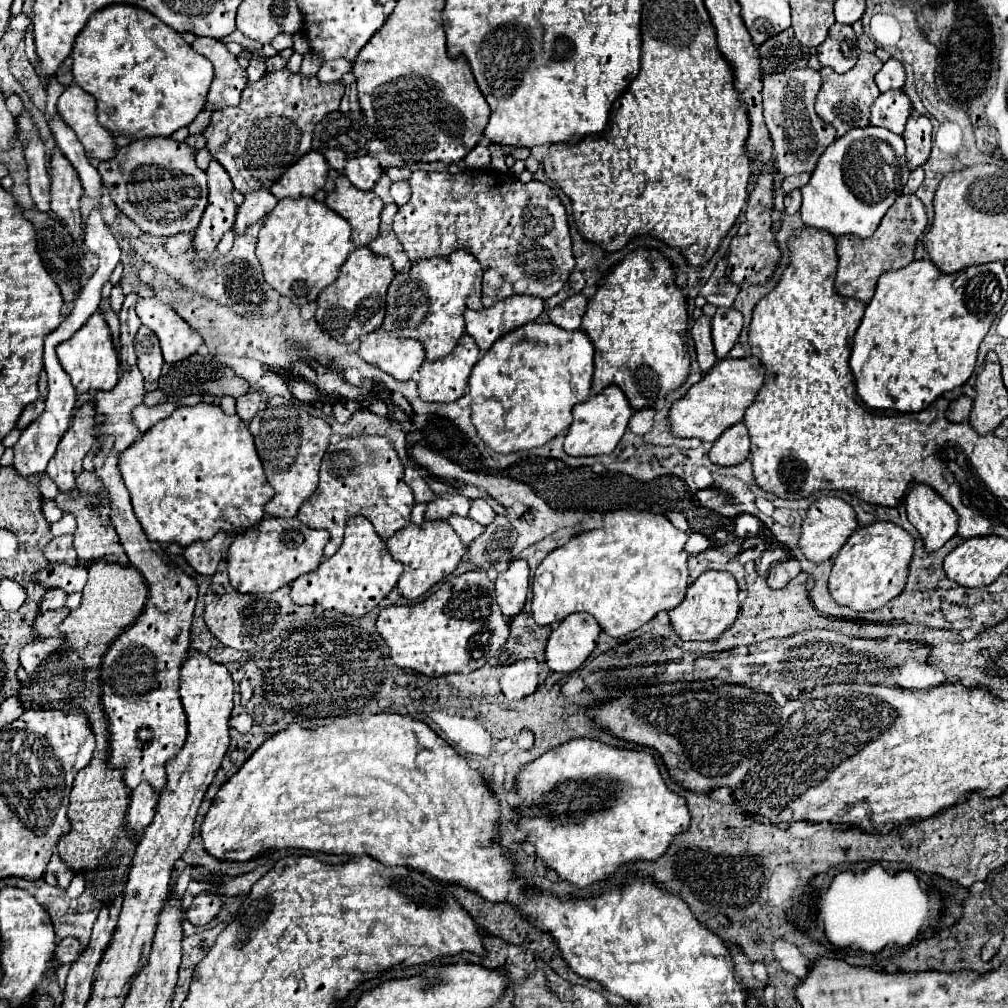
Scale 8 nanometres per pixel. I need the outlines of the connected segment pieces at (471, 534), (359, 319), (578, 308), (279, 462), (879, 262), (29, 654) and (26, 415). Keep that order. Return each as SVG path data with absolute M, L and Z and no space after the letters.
M449 516L449 520L447 520L451 526L453 526L453 530L461 536L461 540L463 540L463 544L465 546L469 546L469 542L473 542L477 536L481 536L483 534L483 526L481 524L477 524L475 520L471 520L469 516Z
M365 246L355 248L343 264L339 278L317 296L317 324L341 344L351 344L353 340L381 328L385 316L385 294L393 276L391 260L375 256Z
M583 292L571 294L567 300L549 310L549 320L565 330L577 330L581 326L581 318L585 314L587 298Z
M275 396L265 404L263 410L255 414L249 424L249 430L255 436L255 446L263 462L265 476L275 490L275 496L269 500L269 504L265 504L265 512L275 518L297 516L297 510L303 500L307 500L317 488L317 474L321 458L329 446L331 426L323 418L311 416L303 406Z
M899 196L895 204L889 208L887 216L881 220L877 232L871 238L855 238L855 236L841 236L837 238L837 276L835 276L835 288L841 296L851 296L863 302L869 302L877 278L887 270L897 270L907 266L913 260L915 244L923 230L927 228L927 214L923 208L923 202L917 196Z
M49 638L49 640L39 640L35 644L29 644L21 650L19 658L21 658L21 666L33 674L37 670L37 664L41 664L47 656L51 656L55 652L55 648L61 648L63 640L61 638Z
M39 398L39 400L35 400L35 402L31 402L23 412L21 412L21 416L19 416L19 422L17 422L17 430L23 430L23 428L27 428L41 412L43 412L43 406L45 406L45 400L43 398Z

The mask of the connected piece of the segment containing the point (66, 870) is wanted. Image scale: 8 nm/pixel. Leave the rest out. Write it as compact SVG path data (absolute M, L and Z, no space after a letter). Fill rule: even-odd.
M53 856L47 864L47 870L45 870L45 880L53 886L61 886L61 888L67 888L69 882L73 880L73 872L69 866L65 866L65 862L61 860L61 856Z

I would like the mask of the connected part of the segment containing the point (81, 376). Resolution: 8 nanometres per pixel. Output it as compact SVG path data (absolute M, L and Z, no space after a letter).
M95 312L81 326L81 330L77 330L69 340L61 342L57 346L57 356L59 356L59 362L61 362L63 370L69 374L69 378L71 378L71 382L73 382L73 386L75 386L77 392L111 390L117 384L119 376L121 376L117 350L113 348L111 332L109 332L109 326L105 324L101 312Z

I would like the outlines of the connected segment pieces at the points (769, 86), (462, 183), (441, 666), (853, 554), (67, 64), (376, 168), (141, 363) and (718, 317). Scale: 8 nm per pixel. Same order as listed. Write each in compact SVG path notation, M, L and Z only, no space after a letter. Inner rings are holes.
M811 68L769 74L763 78L763 116L773 142L775 166L783 176L801 172L811 174L825 148L833 144L837 138L835 128L823 122L813 110L819 88L821 88L821 76Z
M417 170L411 174L409 184L411 198L397 210L393 230L411 262L445 256L455 250L471 252L483 268L483 306L493 306L513 294L529 294L547 300L567 284L575 268L567 212L555 190L545 182L531 180L523 184L511 174L489 170L467 170L461 174ZM519 282L527 282L527 290L517 288Z
M471 570L465 574L451 574L445 578L445 582L429 594L423 602L417 602L413 606L387 606L377 616L377 632L381 632L381 638L385 644L389 644L393 664L403 670L413 670L431 678L439 678L443 674L459 672L469 674L483 664L487 664L491 658L499 654L499 650L505 646L509 636L509 620L501 616L501 610L495 602L495 586L493 580L487 578L485 570Z
M873 522L857 528L841 546L829 574L829 592L833 600L851 610L877 610L903 592L909 560L913 556L913 536L893 522Z
M65 58L61 68L57 70L57 80L63 84L63 86L69 86L73 84L73 76L71 76L71 58Z
M373 156L353 158L345 164L345 176L353 182L353 186L361 190L371 190L381 176L381 166Z
M141 326L135 340L133 340L133 346L135 346L135 354L137 354L137 366L143 374L143 378L149 382L159 380L163 356L161 356L157 336L149 328Z
M717 308L715 316L711 318L711 336L717 358L725 358L727 352L733 348L733 344L739 338L739 332L743 328L743 316L735 308Z

